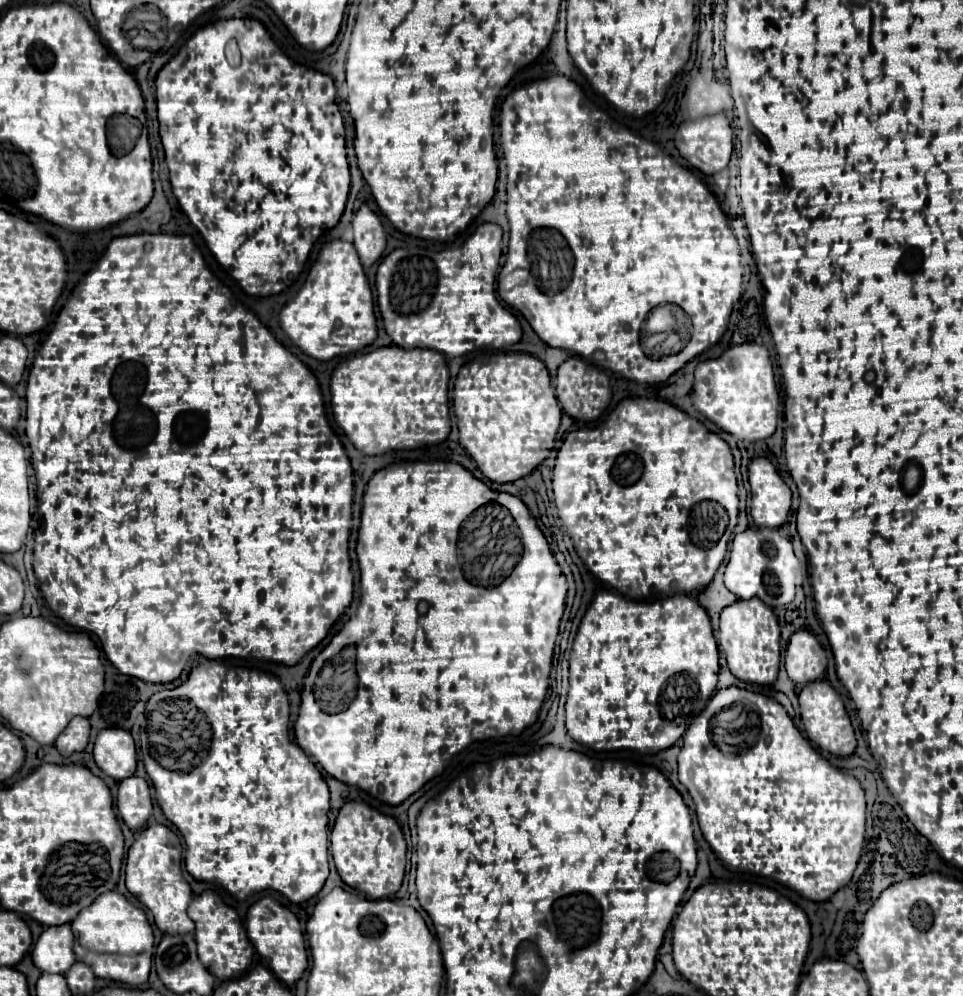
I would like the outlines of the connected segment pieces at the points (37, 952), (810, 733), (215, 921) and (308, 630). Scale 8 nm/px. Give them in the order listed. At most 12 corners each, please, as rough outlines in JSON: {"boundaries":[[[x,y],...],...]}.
{"boundaries":[[[70,924],[46,928],[32,952],[42,972],[76,962]],[[826,680],[802,688],[806,736],[834,756],[856,748],[844,702]],[[216,892],[192,900],[198,958],[220,980],[254,958],[236,910]],[[118,236],[26,384],[56,616],[294,666],[354,598],[314,374]]]}

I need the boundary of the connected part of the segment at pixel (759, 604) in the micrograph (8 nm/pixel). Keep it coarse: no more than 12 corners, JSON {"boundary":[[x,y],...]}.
{"boundary":[[760,598],[720,614],[720,648],[730,672],[772,684],[780,626]]}

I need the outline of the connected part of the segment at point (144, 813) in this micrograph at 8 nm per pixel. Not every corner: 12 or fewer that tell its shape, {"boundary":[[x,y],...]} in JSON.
{"boundary":[[130,776],[118,788],[118,812],[130,830],[152,814],[150,788]]}

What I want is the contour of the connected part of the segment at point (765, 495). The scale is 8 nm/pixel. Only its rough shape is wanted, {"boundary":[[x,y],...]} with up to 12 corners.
{"boundary":[[768,458],[748,466],[756,526],[786,522],[792,490]]}

